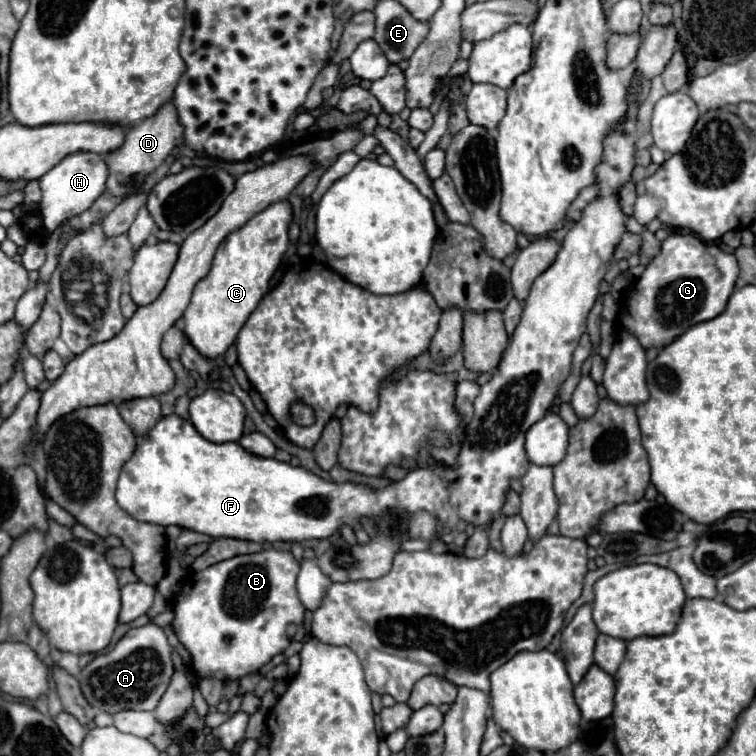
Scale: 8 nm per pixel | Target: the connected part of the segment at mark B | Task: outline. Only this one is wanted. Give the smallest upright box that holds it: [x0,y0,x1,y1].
[174,550,304,682]

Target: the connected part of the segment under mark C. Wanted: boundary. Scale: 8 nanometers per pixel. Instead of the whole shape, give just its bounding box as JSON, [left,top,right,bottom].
[184,200,292,358]

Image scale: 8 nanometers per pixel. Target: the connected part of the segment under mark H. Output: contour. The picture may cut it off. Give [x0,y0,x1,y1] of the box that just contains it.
[40,152,108,234]

